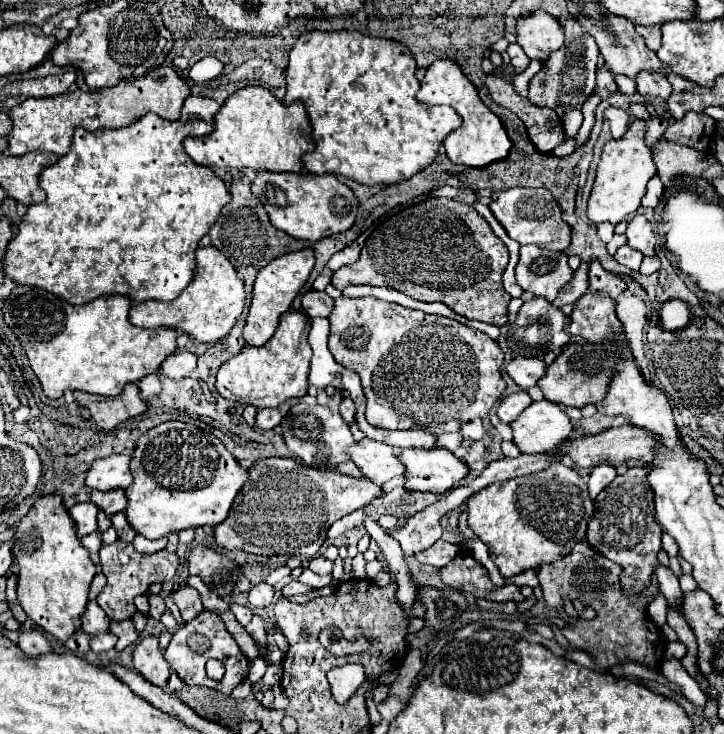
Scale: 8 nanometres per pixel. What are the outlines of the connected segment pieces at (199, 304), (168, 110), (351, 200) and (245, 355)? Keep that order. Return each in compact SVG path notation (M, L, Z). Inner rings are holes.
M210 245L210 247L196 249L194 277L178 299L170 303L162 303L162 301L134 303L130 307L130 323L142 329L170 327L170 329L176 329L178 333L190 335L200 343L214 343L232 329L242 309L244 309L242 281L236 277L232 263L216 247Z
M158 67L146 73L140 79L124 79L116 87L98 89L98 91L66 91L56 97L26 99L24 103L8 111L12 119L12 131L8 133L8 151L10 155L24 155L28 151L50 151L56 155L66 155L72 143L76 127L88 131L96 129L118 129L140 119L144 113L152 111L162 119L178 121L184 99L190 95L188 85L178 77L172 67Z
M258 171L252 183L252 191L264 203L270 223L276 229L286 231L294 239L308 239L316 243L324 237L348 231L354 225L358 199L356 195L334 175L312 175L312 173L270 173Z
M286 311L284 319L272 339L262 347L246 345L236 357L226 361L216 375L216 391L230 399L242 401L246 405L262 407L278 407L286 399L304 397L308 393L308 367L310 367L312 349L308 345L308 317L300 311Z

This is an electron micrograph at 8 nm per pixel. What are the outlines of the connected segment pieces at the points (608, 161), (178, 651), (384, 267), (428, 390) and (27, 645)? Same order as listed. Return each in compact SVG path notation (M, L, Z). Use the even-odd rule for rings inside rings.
M636 119L622 139L612 139L604 145L600 165L596 169L596 181L588 199L586 217L600 225L604 221L618 225L628 213L634 213L640 207L642 197L646 195L646 183L656 175L656 167L652 163L650 149L644 143L644 123Z
M204 611L200 615L196 615L190 623L182 625L174 635L172 635L172 641L170 645L166 647L164 651L164 659L168 661L170 669L186 683L186 685L202 685L202 687L210 687L210 689L216 689L224 695L230 695L232 689L244 681L246 673L248 673L248 659L244 657L244 653L240 651L240 647L236 645L234 637L228 633L226 625L222 623L222 619L216 615L216 613L210 613L210 611ZM208 659L218 659L224 663L226 667L226 673L222 677L222 681L212 681L206 677L204 673L204 665Z
M426 199L418 205L406 207L400 213L380 221L376 231L366 239L358 263L338 269L332 275L332 285L344 289L348 285L380 285L410 295L418 301L440 301L466 319L486 321L492 325L508 323L510 295L502 287L502 273L508 265L506 245L490 231L488 223L480 215L454 199Z
M374 297L334 299L334 309L330 313L330 353L334 359L352 369L362 379L362 389L366 395L366 419L374 427L386 427L386 403L392 423L400 429L422 427L426 431L436 425L444 431L458 431L464 423L484 417L494 403L502 397L506 383L500 375L504 353L494 339L486 333L470 329L454 319L442 315L428 315L422 311L406 309L396 303L380 301Z
M36 629L20 633L18 647L20 647L26 655L30 655L30 657L38 657L38 655L44 655L44 653L50 653L50 651L52 651L52 645L50 645L50 641L46 639L46 635L40 633L40 631L36 631Z

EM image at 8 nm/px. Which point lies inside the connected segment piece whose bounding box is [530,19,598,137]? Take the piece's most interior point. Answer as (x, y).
(567, 79)

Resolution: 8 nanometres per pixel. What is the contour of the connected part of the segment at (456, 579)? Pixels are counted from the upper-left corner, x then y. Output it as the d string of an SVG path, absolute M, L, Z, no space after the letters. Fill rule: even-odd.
M460 549L458 557L454 557L446 567L440 569L440 577L448 587L458 587L458 591L474 595L474 597L486 597L492 601L524 601L526 597L520 593L520 587L516 585L504 585L496 587L488 571L472 557L470 551Z

